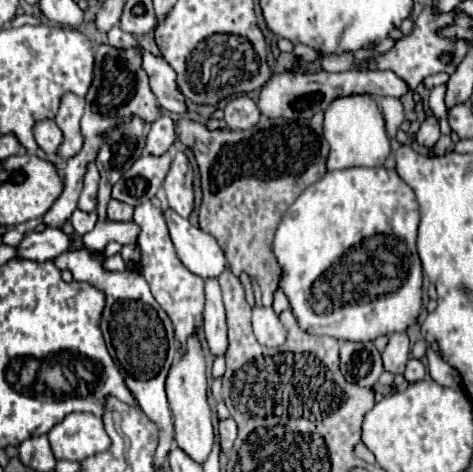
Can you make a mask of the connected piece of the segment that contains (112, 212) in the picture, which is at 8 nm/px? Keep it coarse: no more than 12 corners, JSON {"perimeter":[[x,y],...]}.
{"perimeter":[[111,200],[107,218],[129,222],[133,218],[133,206]]}

